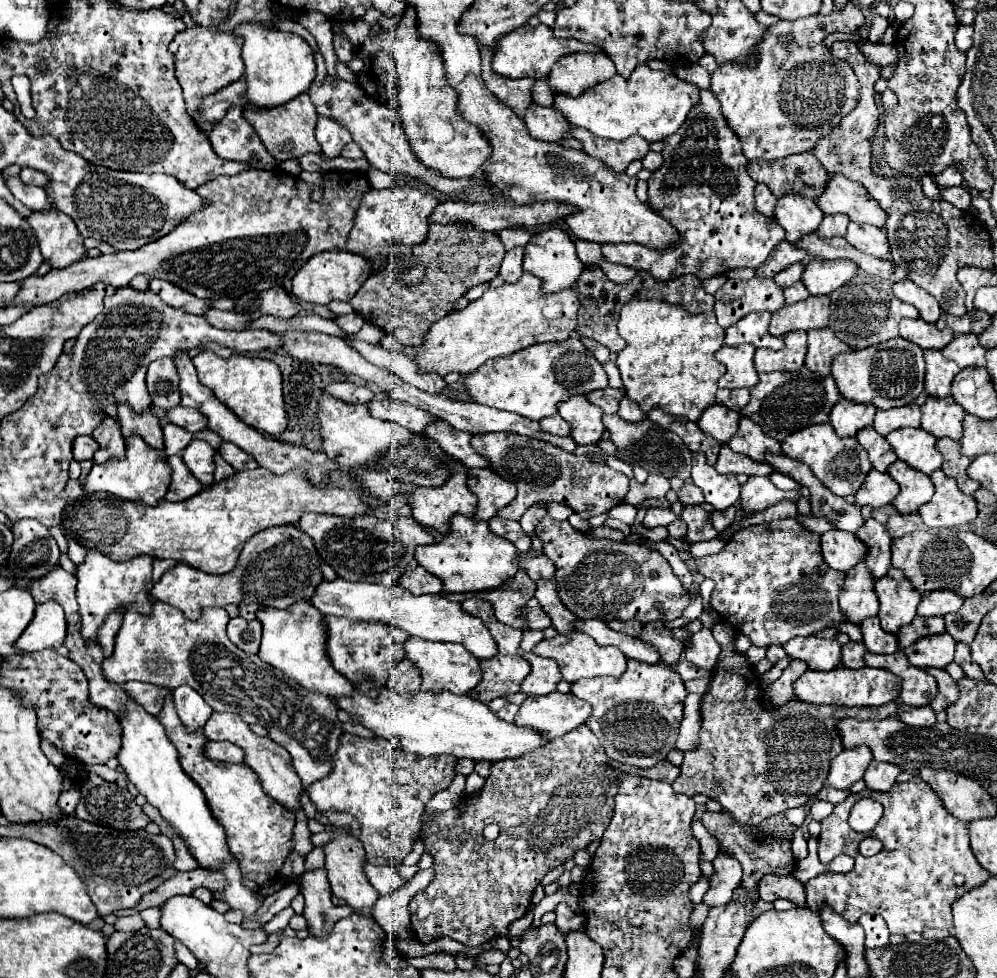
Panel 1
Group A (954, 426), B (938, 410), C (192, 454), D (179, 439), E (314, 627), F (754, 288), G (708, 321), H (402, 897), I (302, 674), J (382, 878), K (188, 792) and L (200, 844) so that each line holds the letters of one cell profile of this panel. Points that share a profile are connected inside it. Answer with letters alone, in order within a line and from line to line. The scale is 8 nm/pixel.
A B
C
D
E I
F
G
H
J
K L

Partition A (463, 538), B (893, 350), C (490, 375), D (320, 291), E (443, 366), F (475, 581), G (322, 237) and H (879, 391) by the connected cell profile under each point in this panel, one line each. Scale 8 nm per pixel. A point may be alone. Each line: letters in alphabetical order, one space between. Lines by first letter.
A F
B H
C
D
E
G

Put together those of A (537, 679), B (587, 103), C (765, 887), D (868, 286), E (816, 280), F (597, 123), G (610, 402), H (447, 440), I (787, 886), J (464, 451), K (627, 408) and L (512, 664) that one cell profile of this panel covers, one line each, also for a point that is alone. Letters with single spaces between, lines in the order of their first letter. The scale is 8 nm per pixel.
A
B F
C I
D
E
G
H J
K
L

